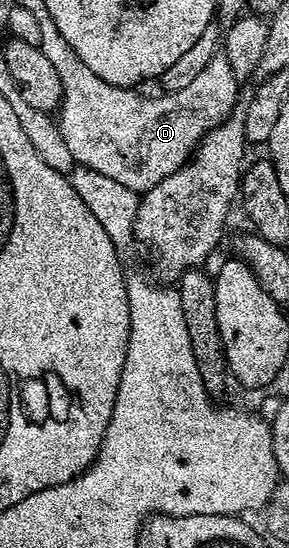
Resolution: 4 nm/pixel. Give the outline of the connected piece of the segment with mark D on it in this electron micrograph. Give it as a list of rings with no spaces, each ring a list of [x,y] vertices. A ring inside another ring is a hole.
[[[54,23],[42,27],[40,48],[46,53],[50,65],[62,77],[62,101],[58,108],[58,126],[62,141],[72,154],[73,164],[94,169],[113,181],[126,185],[126,189],[143,193],[154,189],[158,181],[179,171],[192,158],[208,132],[213,131],[236,108],[238,80],[230,61],[218,53],[198,73],[198,78],[186,89],[159,93],[153,99],[139,95],[139,90],[110,85],[74,53],[62,37],[52,31]]]

